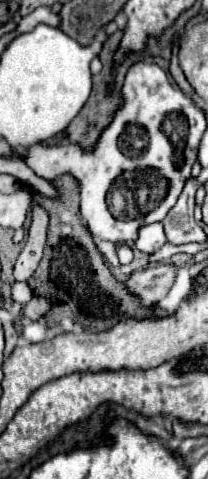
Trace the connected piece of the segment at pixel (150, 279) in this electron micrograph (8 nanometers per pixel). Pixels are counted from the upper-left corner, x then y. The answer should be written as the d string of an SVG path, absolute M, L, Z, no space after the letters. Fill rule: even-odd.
M157 265L153 269L131 273L127 279L123 279L123 285L127 285L127 291L131 295L139 297L143 307L153 307L171 289L175 271L177 269L173 265Z

